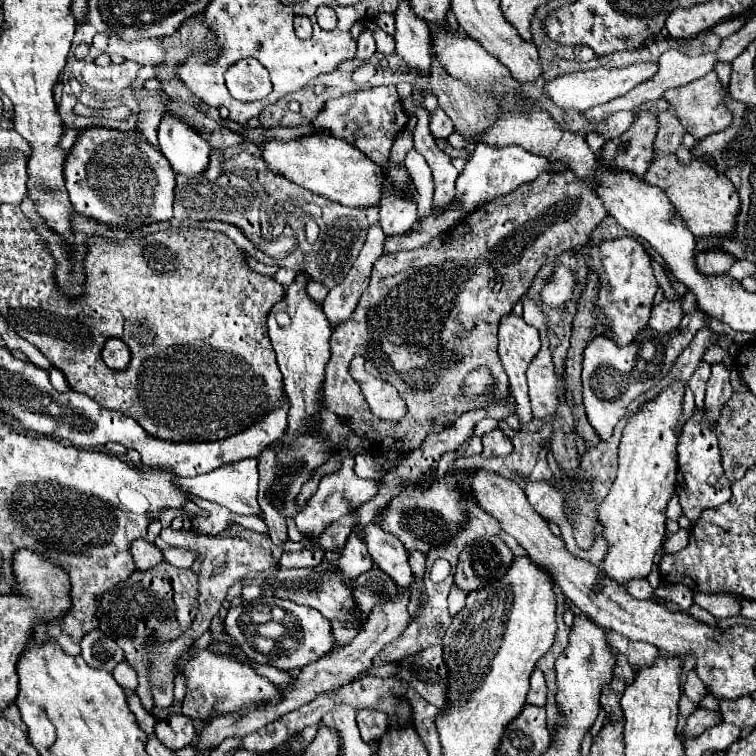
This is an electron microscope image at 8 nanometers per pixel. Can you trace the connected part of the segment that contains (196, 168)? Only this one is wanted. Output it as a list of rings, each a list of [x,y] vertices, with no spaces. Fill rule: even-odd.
[[[166,114],[158,128],[160,152],[168,158],[172,170],[180,176],[202,176],[208,168],[210,146],[200,138],[198,132],[192,132],[180,118]]]

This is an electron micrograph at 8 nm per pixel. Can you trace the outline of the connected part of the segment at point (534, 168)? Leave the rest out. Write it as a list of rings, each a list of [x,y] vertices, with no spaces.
[[[478,144],[474,154],[470,156],[466,170],[458,176],[456,182],[456,196],[454,200],[446,206],[446,210],[454,204],[460,206],[462,216],[470,216],[476,208],[492,202],[498,196],[506,196],[514,192],[520,184],[536,180],[542,172],[550,170],[550,160],[542,154],[534,154],[522,146],[504,146],[504,148],[494,148],[488,144]]]

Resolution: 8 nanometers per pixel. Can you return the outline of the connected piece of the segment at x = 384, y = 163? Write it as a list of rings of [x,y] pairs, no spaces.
[[[374,86],[368,90],[350,92],[336,100],[328,100],[320,110],[320,114],[314,118],[314,126],[324,126],[336,138],[344,138],[348,144],[354,144],[382,168],[390,166],[388,162],[390,148],[394,144],[396,134],[402,128],[406,128],[406,122],[408,116],[398,100],[396,86]]]

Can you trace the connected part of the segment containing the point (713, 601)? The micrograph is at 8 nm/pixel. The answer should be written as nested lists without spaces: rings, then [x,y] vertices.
[[[694,594],[694,602],[708,610],[716,620],[740,616],[742,602],[736,594]]]

